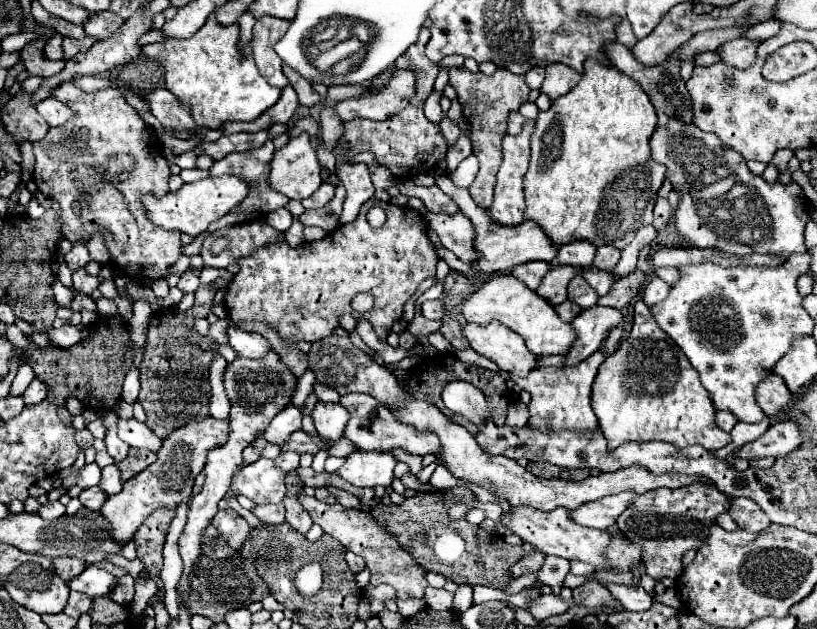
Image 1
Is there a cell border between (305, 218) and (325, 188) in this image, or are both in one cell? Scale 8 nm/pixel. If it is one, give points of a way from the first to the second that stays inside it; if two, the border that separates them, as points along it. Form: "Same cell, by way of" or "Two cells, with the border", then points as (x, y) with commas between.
Two cells, with the border (305, 210), (319, 209), (323, 208), (323, 206), (326, 206), (334, 198), (336, 186)

